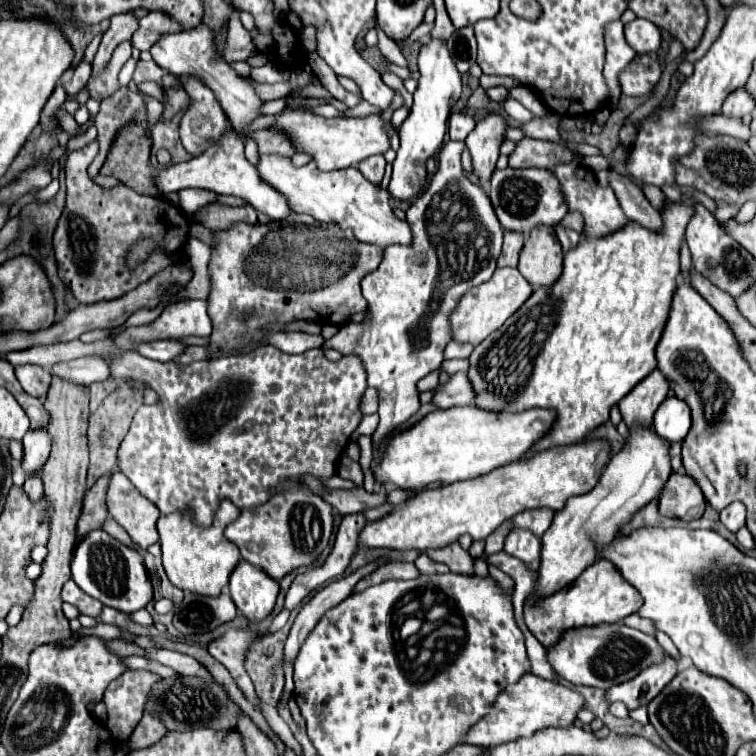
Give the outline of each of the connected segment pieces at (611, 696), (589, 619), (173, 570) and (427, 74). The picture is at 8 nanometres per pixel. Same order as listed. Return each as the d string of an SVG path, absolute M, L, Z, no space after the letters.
M667 656L665 662L657 666L649 666L641 674L637 674L635 680L623 682L619 686L611 686L605 692L605 700L609 704L623 702L627 710L635 710L641 706L647 706L677 674L677 664L673 658Z
M595 562L583 574L569 584L567 588L555 592L553 596L543 598L537 606L525 604L525 624L533 632L533 636L545 646L551 648L559 642L565 630L579 626L597 626L597 624L615 624L625 616L633 614L643 604L641 596L631 590L631 586L615 572L609 562Z
M223 500L219 504L219 510L215 510L213 524L203 528L199 526L191 514L165 514L157 520L159 530L159 544L163 550L163 568L169 576L169 580L181 588L189 590L201 596L219 596L223 586L227 586L231 570L241 560L239 548L233 542L227 542L223 536L223 530L229 522L233 522L239 516L239 508L231 504L231 500Z
M431 40L429 44L425 44L419 52L419 86L413 94L415 102L411 108L411 114L407 116L407 120L401 124L399 128L399 138L401 138L401 146L397 150L397 158L393 162L393 176L389 182L389 196L393 202L405 202L405 200L413 200L417 198L425 184L427 184L427 160L433 158L443 142L445 142L445 134L447 134L447 118L451 114L451 108L455 106L455 102L461 96L461 74L457 72L445 42L439 40Z

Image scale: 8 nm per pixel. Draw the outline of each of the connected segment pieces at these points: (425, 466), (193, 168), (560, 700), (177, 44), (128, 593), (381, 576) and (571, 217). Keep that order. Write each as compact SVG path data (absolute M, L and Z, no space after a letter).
M475 406L433 410L411 428L397 432L383 448L373 476L379 484L395 484L401 490L419 492L439 484L477 478L503 464L519 460L553 424L551 410L527 410L519 414L485 412Z
M227 132L215 146L211 146L201 156L197 156L189 162L181 162L181 164L165 166L165 168L157 170L155 186L159 186L159 194L163 194L163 196L171 194L171 192L179 192L183 188L205 188L205 190L211 190L217 194L237 196L237 198L245 200L249 206L253 206L257 212L265 214L269 220L283 220L291 214L291 206L289 206L287 198L283 198L283 194L279 194L279 190L275 190L271 184L263 182L257 168L245 158L241 138L233 132L231 134Z
M523 674L523 678L515 682L515 686L509 686L509 696L511 704L507 708L501 708L499 714L487 714L483 720L471 726L471 730L463 736L463 744L489 748L503 742L511 742L515 738L525 738L541 728L571 726L577 718L577 712L583 708L583 696L579 692L565 688L557 682L547 682L535 674Z
M199 24L197 28L187 30L187 32L161 34L161 38L157 40L157 46L159 48L151 48L151 56L163 70L167 70L175 76L193 74L193 76L203 78L203 82L215 92L217 100L221 102L221 106L223 106L223 110L225 110L227 118L231 120L237 134L241 132L241 128L245 124L249 124L251 120L255 120L259 116L261 100L255 96L251 82L247 82L235 70L231 70L229 64L221 58L221 54L217 54L213 50L213 34L203 24Z
M103 530L89 532L75 546L75 554L71 560L71 572L73 572L73 580L83 592L101 600L105 606L111 606L125 614L145 608L147 602L153 598L151 580L147 576L147 570L145 570L145 564L139 552L123 546L121 542L117 542Z
M389 562L389 564L379 566L371 574L367 574L365 578L361 578L357 582L357 586L353 588L353 592L363 592L369 586L375 586L375 584L381 584L381 582L387 582L387 580L413 580L417 576L419 576L419 572L417 572L417 568L413 564Z
M569 212L569 214L563 218L563 224L559 224L559 226L571 228L571 230L575 230L575 232L581 234L581 230L583 230L583 218L581 218L577 212Z

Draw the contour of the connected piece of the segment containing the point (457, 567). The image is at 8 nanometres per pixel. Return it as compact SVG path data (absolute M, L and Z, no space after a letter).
M459 542L449 544L445 548L439 548L439 550L427 550L427 556L435 562L447 564L449 570L455 572L455 574L463 574L463 576L473 576L475 574L473 558L469 556L467 550L463 550L459 546Z

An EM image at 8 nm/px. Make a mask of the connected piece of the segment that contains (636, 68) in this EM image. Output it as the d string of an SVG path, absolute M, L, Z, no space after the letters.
M637 54L635 60L619 74L625 96L649 96L661 80L661 64L657 54Z

